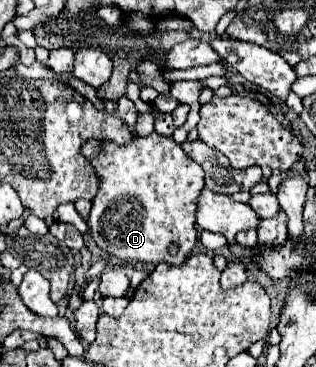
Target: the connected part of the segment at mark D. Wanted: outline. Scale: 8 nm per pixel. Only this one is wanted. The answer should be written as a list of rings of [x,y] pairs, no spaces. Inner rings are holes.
[[[152,132],[146,138],[136,136],[128,146],[116,146],[112,142],[104,142],[104,152],[90,160],[96,166],[96,172],[102,180],[102,186],[92,200],[92,210],[88,216],[88,226],[94,242],[98,248],[124,264],[152,264],[158,266],[160,262],[180,266],[190,256],[194,246],[198,244],[198,228],[196,228],[196,210],[198,210],[198,198],[204,190],[204,172],[202,166],[196,164],[190,156],[184,154],[184,150],[172,140],[164,138],[156,132]],[[176,242],[180,246],[180,252],[176,256],[170,256],[166,252],[166,246]]]

